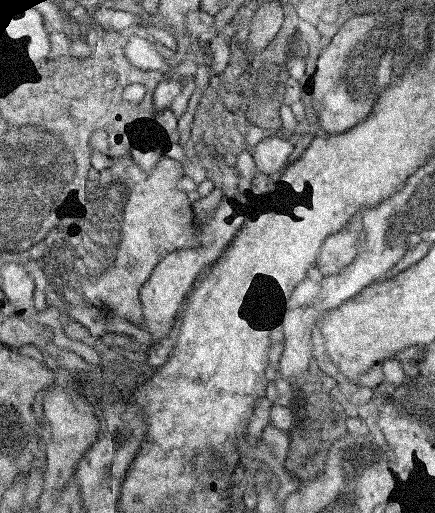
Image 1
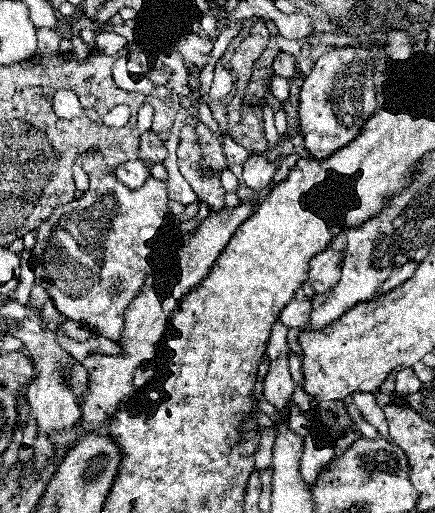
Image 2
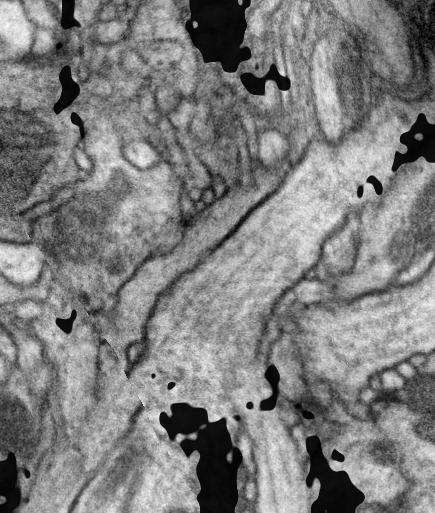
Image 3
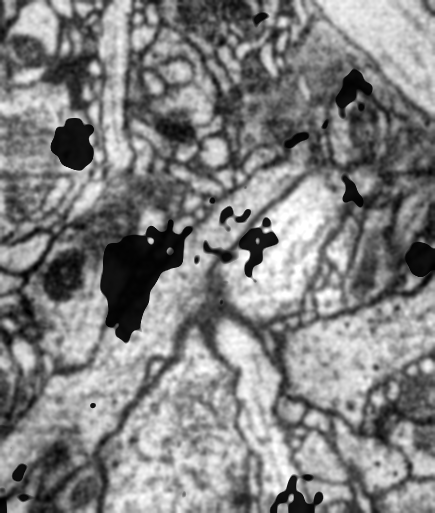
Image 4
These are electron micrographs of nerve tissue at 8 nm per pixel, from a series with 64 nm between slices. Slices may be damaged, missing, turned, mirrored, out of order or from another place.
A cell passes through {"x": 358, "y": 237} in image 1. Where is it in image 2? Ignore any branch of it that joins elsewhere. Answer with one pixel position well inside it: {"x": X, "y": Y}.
{"x": 324, "y": 271}

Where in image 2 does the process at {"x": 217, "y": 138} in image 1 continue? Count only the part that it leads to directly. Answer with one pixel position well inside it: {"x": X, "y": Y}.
{"x": 213, "y": 155}

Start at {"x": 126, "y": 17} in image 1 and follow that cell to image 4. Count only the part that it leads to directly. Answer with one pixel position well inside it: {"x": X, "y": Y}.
{"x": 143, "y": 36}

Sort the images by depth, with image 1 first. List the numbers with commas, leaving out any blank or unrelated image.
1, 2, 3, 4

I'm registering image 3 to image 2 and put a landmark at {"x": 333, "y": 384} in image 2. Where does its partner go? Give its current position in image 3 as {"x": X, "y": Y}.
{"x": 346, "y": 366}

